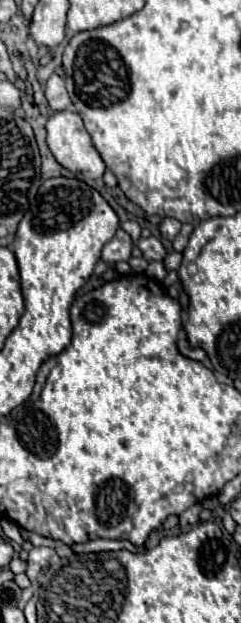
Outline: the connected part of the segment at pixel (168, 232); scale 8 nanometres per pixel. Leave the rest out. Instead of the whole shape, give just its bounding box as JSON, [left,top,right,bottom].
[159,217,181,241]

